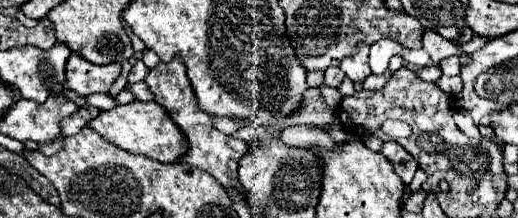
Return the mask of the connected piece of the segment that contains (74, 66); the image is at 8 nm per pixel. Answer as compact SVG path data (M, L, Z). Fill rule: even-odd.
M72 54L66 62L66 82L64 88L74 90L80 96L90 96L98 92L108 92L110 84L120 76L120 64L94 66L78 54Z

